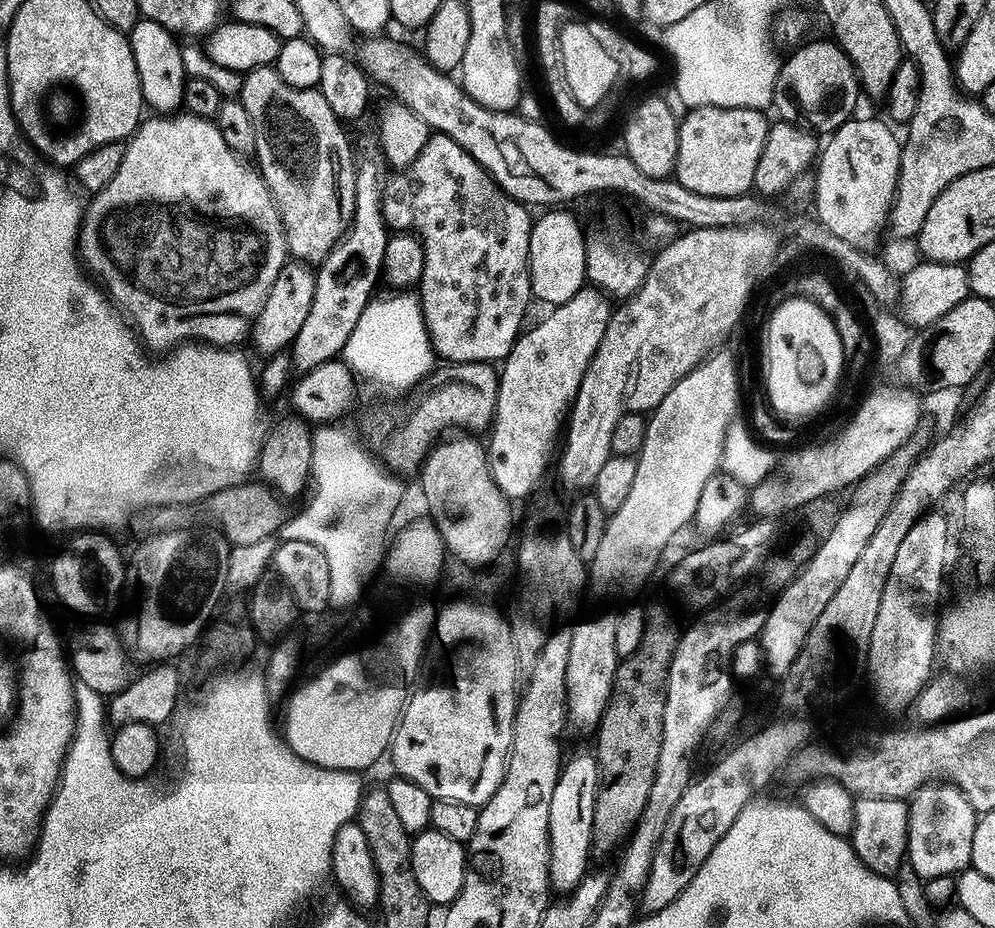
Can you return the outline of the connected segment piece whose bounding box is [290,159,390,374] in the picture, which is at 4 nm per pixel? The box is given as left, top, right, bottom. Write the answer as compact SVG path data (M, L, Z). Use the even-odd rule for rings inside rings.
M361 159L357 163L352 223L342 239L328 251L328 257L321 260L315 269L314 302L310 302L310 314L306 314L302 330L298 330L290 345L292 366L297 373L314 370L314 366L323 360L337 359L343 353L350 334L354 334L358 318L362 318L366 306L373 299L372 287L381 281L390 235L380 205L385 183L385 177L380 177L378 161Z

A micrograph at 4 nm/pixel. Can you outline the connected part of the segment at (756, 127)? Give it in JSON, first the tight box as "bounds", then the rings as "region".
{"bounds":[674,108,769,196],"region":[[[693,108],[679,121],[674,178],[697,194],[738,196],[753,191],[754,170],[766,144],[769,117],[758,108]]]}

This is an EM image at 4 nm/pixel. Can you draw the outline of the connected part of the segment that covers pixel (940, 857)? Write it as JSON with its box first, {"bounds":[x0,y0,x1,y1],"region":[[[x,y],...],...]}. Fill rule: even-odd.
{"bounds":[907,782,978,882],"region":[[[935,782],[922,785],[908,804],[907,867],[913,868],[924,882],[952,878],[972,863],[974,830],[978,815],[965,794],[954,784]]]}

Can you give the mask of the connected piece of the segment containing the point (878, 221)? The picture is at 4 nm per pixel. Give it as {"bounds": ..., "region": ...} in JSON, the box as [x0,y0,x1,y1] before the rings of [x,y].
{"bounds":[814,120,901,250],"region":[[[847,120],[827,137],[828,145],[825,148],[823,145],[819,149],[818,159],[814,165],[814,216],[821,220],[831,233],[863,250],[871,249],[869,247],[876,240],[876,231],[879,228],[881,231],[887,225],[888,213],[892,210],[892,199],[896,196],[896,179],[900,169],[901,141],[896,141],[895,134],[891,132],[893,129],[881,120]]]}

